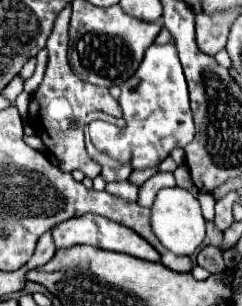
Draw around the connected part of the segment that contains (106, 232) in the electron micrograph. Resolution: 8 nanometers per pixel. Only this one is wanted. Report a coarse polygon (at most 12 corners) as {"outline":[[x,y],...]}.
{"outline":[[93,213],[53,227],[57,249],[95,245],[145,261],[157,249],[133,229]]}

